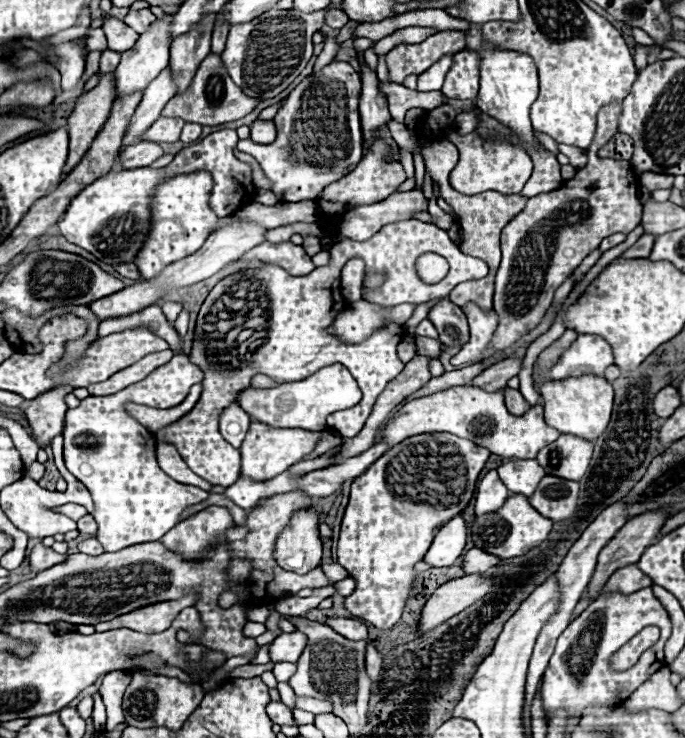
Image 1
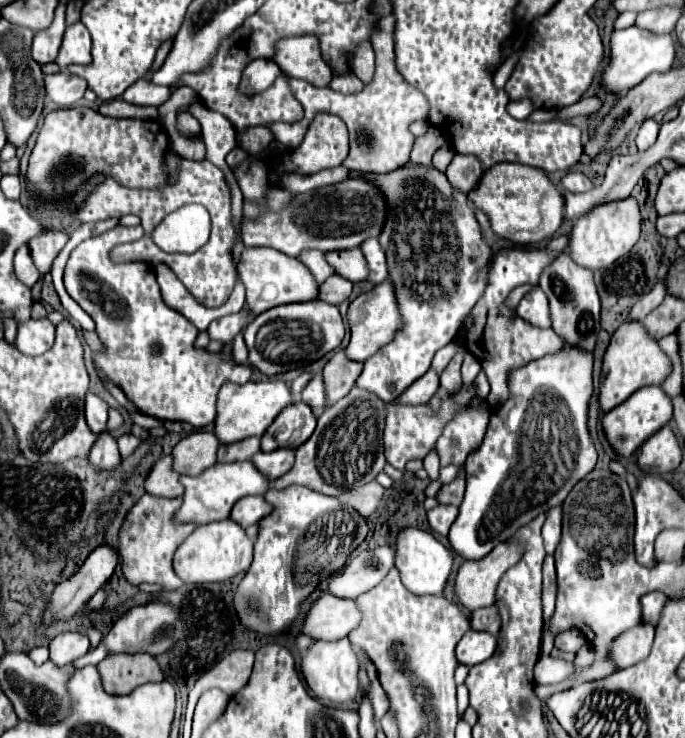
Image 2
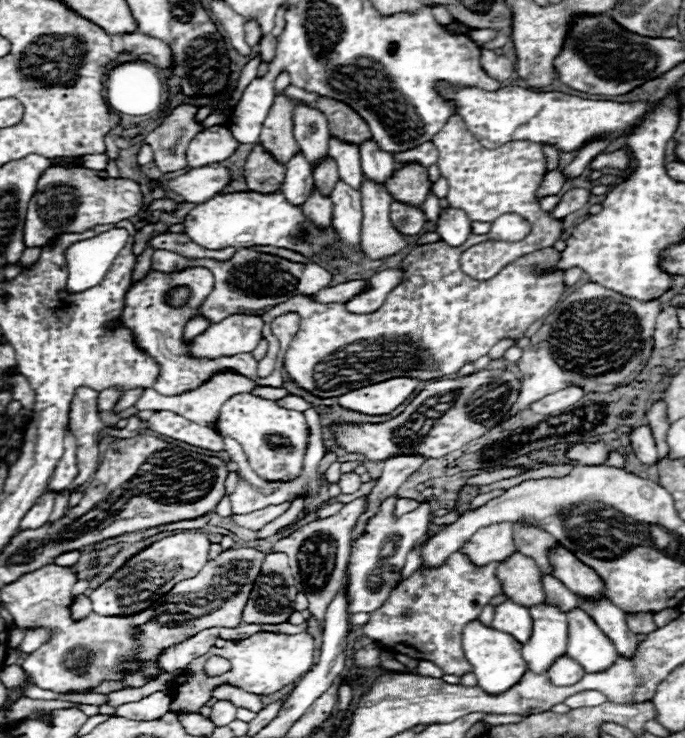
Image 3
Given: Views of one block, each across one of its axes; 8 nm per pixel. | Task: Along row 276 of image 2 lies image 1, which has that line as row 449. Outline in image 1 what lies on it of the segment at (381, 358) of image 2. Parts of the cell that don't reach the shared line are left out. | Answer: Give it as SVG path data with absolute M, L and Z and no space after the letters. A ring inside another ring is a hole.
M418 434L390 448L378 458L378 462L374 462L374 466L370 466L370 470L366 470L366 474L362 474L362 478L352 482L350 502L342 518L338 540L338 564L356 578L356 590L346 596L344 602L352 616L366 620L380 630L392 628L400 620L416 576L416 572L412 572L414 564L424 558L436 530L466 508L488 456L488 450L454 434Z

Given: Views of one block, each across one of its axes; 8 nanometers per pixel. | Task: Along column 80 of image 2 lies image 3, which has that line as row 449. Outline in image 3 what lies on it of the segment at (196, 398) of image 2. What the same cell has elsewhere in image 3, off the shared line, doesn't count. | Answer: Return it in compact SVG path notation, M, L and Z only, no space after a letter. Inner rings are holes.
M238 394L224 402L218 422L218 434L240 442L250 468L268 482L288 482L300 476L308 448L306 418L298 410L286 410L276 400L266 400L254 394Z

